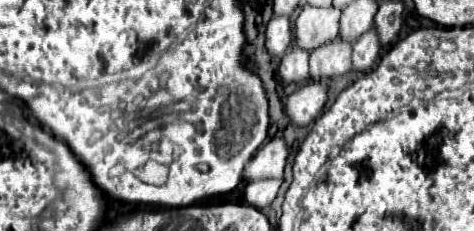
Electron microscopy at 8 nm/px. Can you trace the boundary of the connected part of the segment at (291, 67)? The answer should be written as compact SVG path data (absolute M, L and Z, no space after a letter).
M290 46L280 60L278 72L280 72L280 78L284 84L286 82L304 82L310 76L308 74L308 54L304 52L304 48Z

